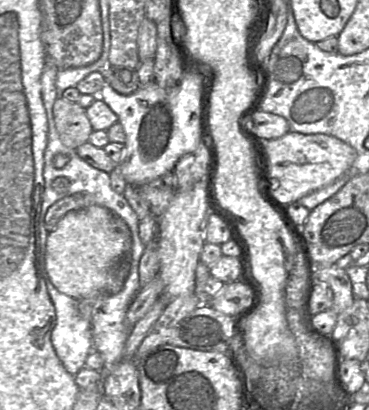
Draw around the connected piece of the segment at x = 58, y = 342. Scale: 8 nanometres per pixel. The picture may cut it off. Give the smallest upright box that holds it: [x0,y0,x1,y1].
[45,275,93,377]

